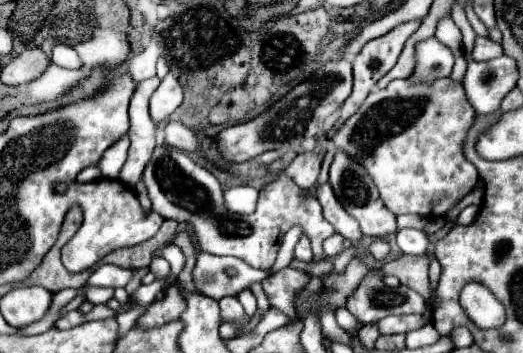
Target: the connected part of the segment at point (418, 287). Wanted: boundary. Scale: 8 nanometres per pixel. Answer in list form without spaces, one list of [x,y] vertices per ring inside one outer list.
[[[402,255],[400,259],[392,261],[392,263],[386,263],[382,269],[374,269],[376,273],[380,273],[382,277],[384,275],[396,275],[400,277],[400,281],[414,289],[416,293],[420,293],[426,301],[428,301],[428,295],[430,295],[430,281],[428,281],[428,263],[430,263],[430,257],[428,255],[420,255],[420,257],[414,257],[414,255]]]

